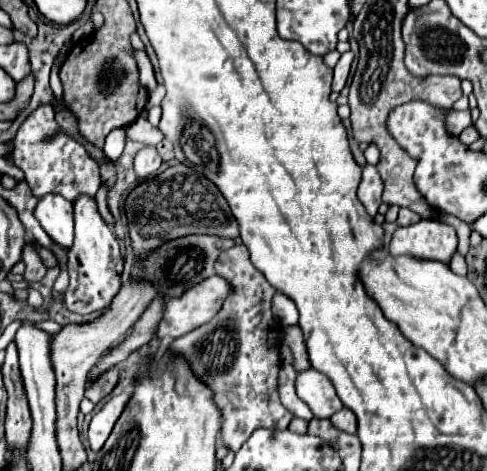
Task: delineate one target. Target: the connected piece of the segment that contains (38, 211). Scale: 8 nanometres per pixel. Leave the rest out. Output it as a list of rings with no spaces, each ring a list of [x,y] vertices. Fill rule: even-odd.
[[[47,193],[35,207],[35,217],[47,235],[65,247],[73,245],[73,205],[59,193]]]

